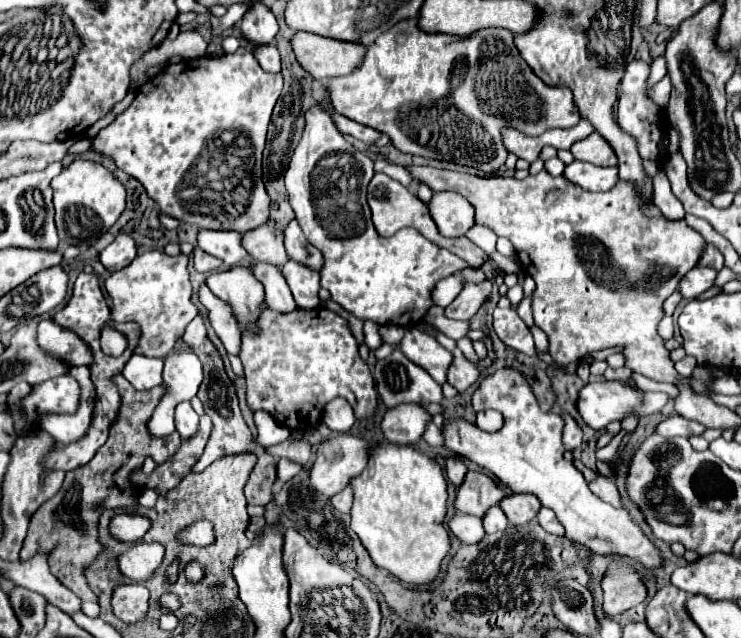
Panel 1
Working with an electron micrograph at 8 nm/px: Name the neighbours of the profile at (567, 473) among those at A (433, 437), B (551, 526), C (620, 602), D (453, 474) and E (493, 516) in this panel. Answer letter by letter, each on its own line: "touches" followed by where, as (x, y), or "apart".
A: touches (443, 438)
B: touches (556, 517)
C: touches (623, 557)
D: touches (458, 457)
E: apart

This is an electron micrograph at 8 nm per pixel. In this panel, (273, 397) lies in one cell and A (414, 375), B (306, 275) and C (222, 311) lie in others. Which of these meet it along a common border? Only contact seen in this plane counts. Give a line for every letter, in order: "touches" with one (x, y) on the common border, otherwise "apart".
A: touches (375, 387)
B: touches (308, 310)
C: touches (240, 345)

